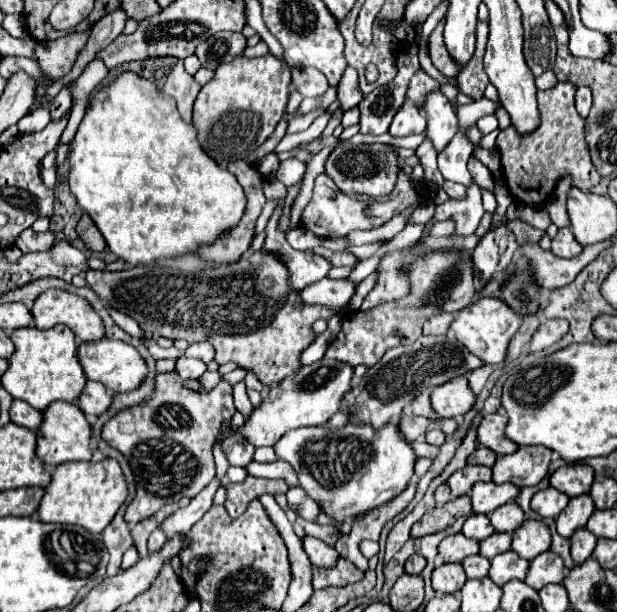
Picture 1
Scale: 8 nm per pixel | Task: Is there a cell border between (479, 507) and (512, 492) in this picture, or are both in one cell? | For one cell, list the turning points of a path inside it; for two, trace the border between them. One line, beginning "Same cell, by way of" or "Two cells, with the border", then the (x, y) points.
Same cell, by way of (495, 500)

